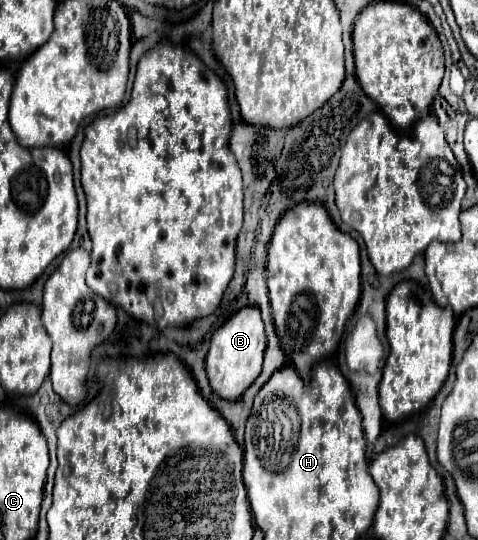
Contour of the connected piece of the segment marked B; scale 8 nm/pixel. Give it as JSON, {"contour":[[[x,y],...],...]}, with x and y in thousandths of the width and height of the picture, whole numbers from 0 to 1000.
{"contour":[[[515,567],[444,619],[439,648],[431,659],[431,689],[444,722],[469,741],[498,741],[506,726],[544,693],[552,648],[556,648],[556,622],[552,622],[552,596],[544,589],[544,574],[536,567]]]}

